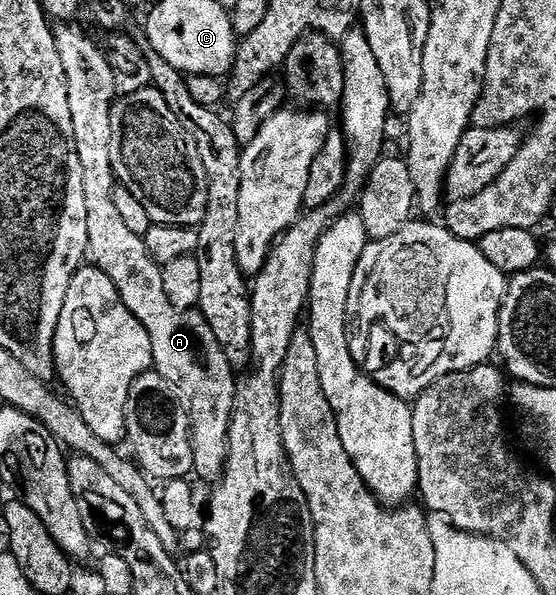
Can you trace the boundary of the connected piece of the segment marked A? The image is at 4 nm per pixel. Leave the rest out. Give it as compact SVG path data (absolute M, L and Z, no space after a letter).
M61 23L54 28L56 47L63 60L68 77L68 97L71 101L69 120L84 173L84 193L87 202L88 254L92 262L119 289L123 305L147 329L151 337L153 367L160 371L171 385L175 385L191 404L195 416L195 431L200 437L193 440L193 470L196 478L220 480L229 460L229 426L237 405L238 380L233 380L235 369L227 361L227 353L219 345L211 325L201 316L200 310L176 311L167 301L163 289L162 264L156 263L147 253L145 240L127 229L119 209L115 209L113 189L117 181L115 172L115 123L113 105L117 101L111 67L106 52L77 27L75 23Z

